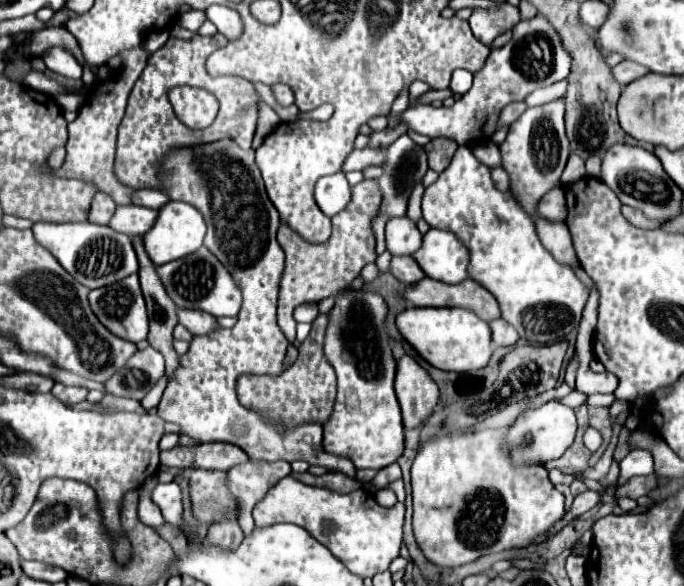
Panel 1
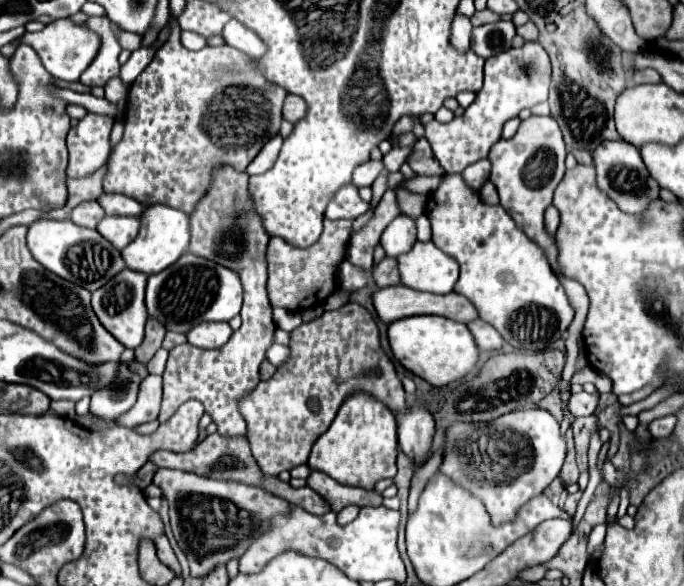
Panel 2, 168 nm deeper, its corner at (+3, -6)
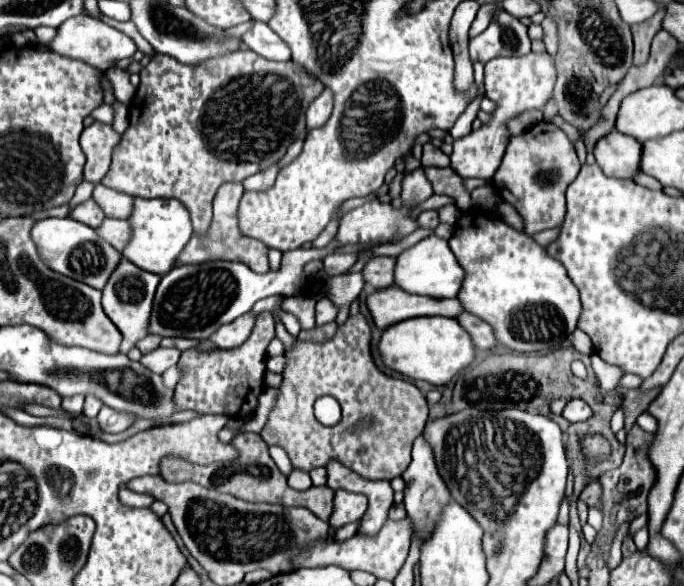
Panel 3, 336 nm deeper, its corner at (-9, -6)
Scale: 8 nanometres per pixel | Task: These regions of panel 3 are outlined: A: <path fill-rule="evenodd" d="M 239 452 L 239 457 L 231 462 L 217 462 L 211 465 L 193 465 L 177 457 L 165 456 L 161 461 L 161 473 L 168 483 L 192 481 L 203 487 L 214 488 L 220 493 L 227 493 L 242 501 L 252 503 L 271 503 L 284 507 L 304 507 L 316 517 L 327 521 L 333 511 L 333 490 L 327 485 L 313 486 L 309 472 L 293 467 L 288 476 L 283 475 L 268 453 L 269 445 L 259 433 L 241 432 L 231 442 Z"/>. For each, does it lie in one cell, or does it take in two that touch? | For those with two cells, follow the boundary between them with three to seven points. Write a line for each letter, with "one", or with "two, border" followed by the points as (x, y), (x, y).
A: two, border (287, 476), (287, 484), (293, 488), (305, 489), (313, 486)

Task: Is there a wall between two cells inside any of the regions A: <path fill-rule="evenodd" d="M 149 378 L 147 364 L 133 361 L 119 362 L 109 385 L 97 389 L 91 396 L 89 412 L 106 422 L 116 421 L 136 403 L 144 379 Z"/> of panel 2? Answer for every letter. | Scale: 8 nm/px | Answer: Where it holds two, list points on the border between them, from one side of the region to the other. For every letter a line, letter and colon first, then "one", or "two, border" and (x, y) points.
A: one

